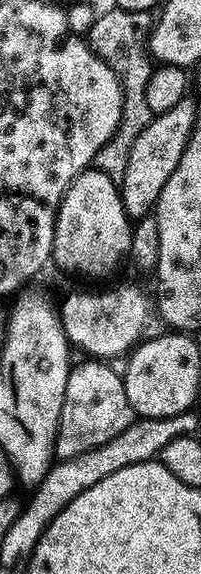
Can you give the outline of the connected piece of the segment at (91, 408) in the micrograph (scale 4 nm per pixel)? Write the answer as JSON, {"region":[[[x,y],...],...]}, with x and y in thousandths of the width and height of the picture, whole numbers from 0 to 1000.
{"region":[[[418,627],[403,638],[353,639],[328,690],[299,720],[299,747],[279,760],[284,800],[313,801],[448,787],[468,780],[562,770],[627,746],[682,733],[677,713],[627,693],[602,646],[552,645],[517,627]]]}

